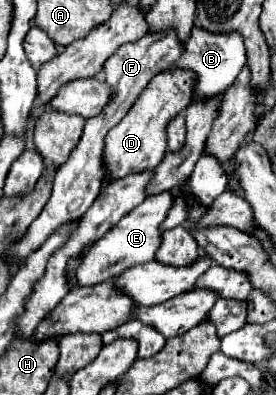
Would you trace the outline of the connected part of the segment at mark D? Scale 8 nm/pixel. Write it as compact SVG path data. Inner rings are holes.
M182 69L158 73L158 77L154 77L146 85L138 101L126 113L126 117L106 135L104 165L106 165L106 175L110 179L150 171L162 161L166 153L166 125L172 117L176 117L190 105L192 87L194 87L194 73Z

